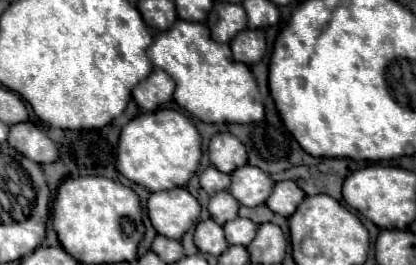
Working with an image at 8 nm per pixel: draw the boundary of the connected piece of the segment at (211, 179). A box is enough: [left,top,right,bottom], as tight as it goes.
[199,165,231,195]

